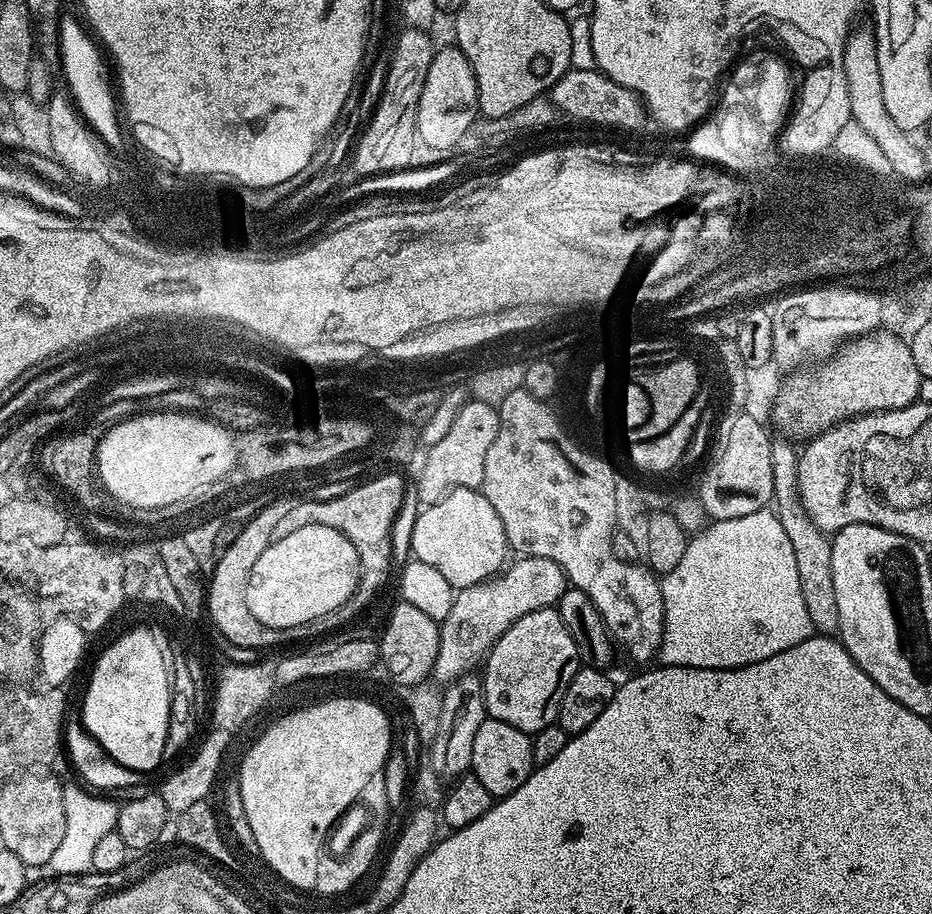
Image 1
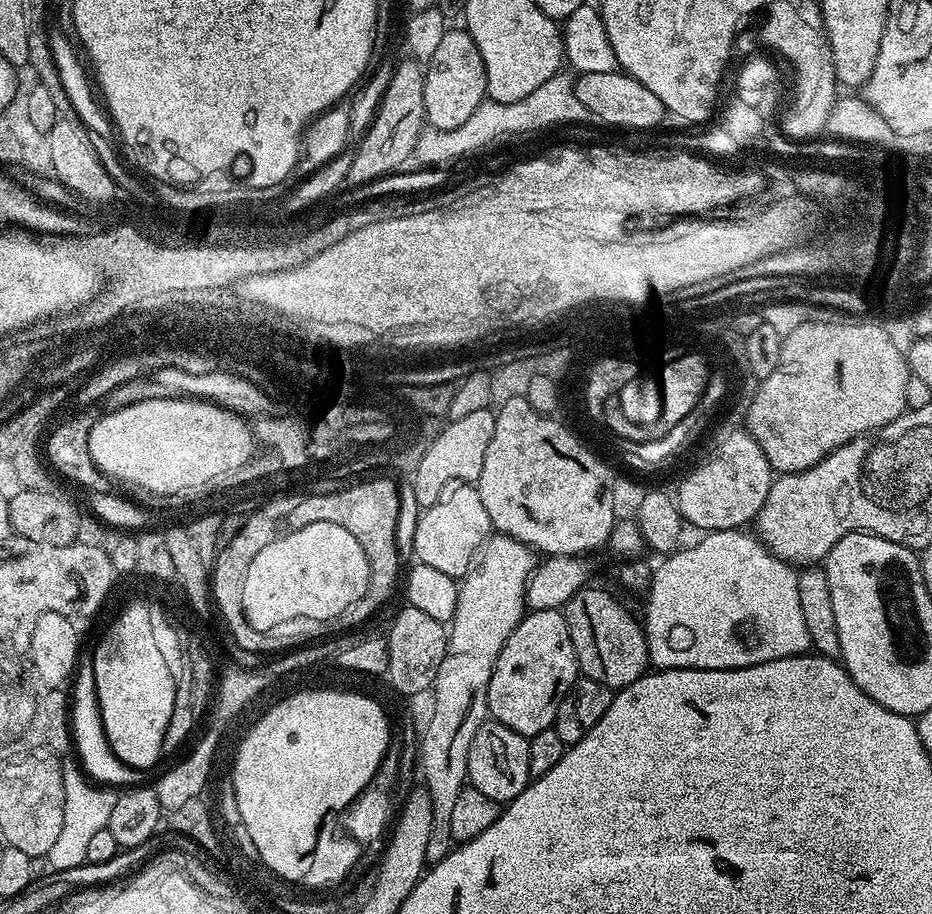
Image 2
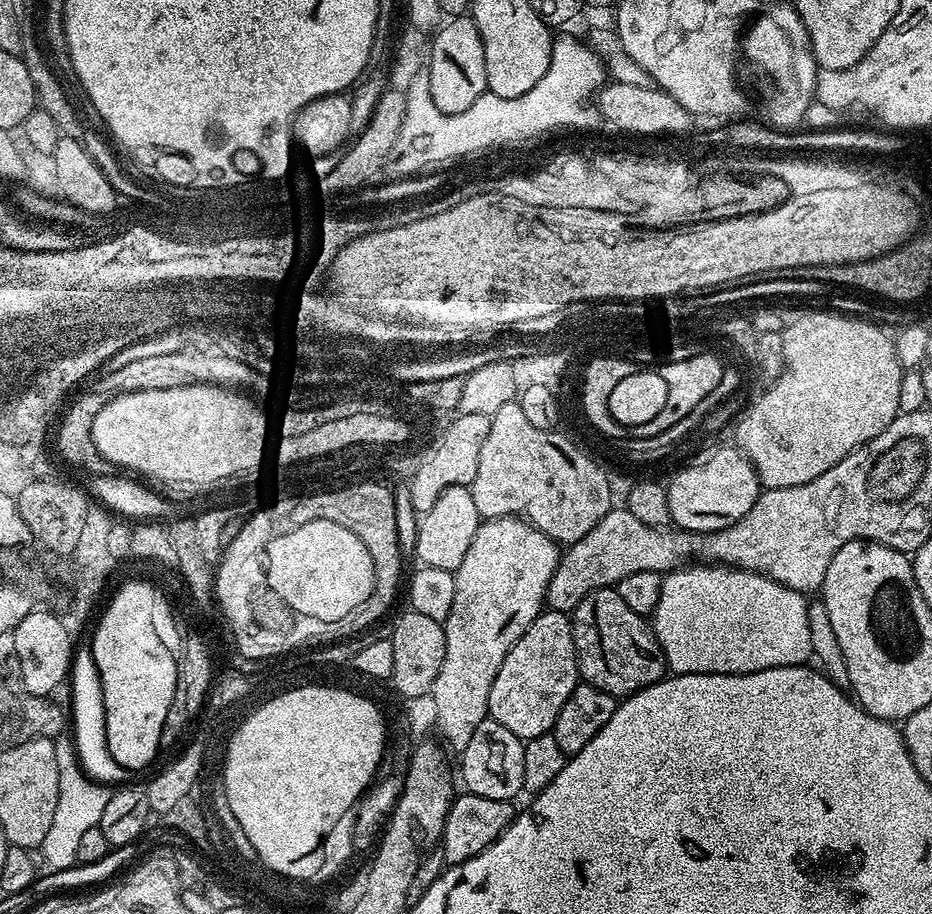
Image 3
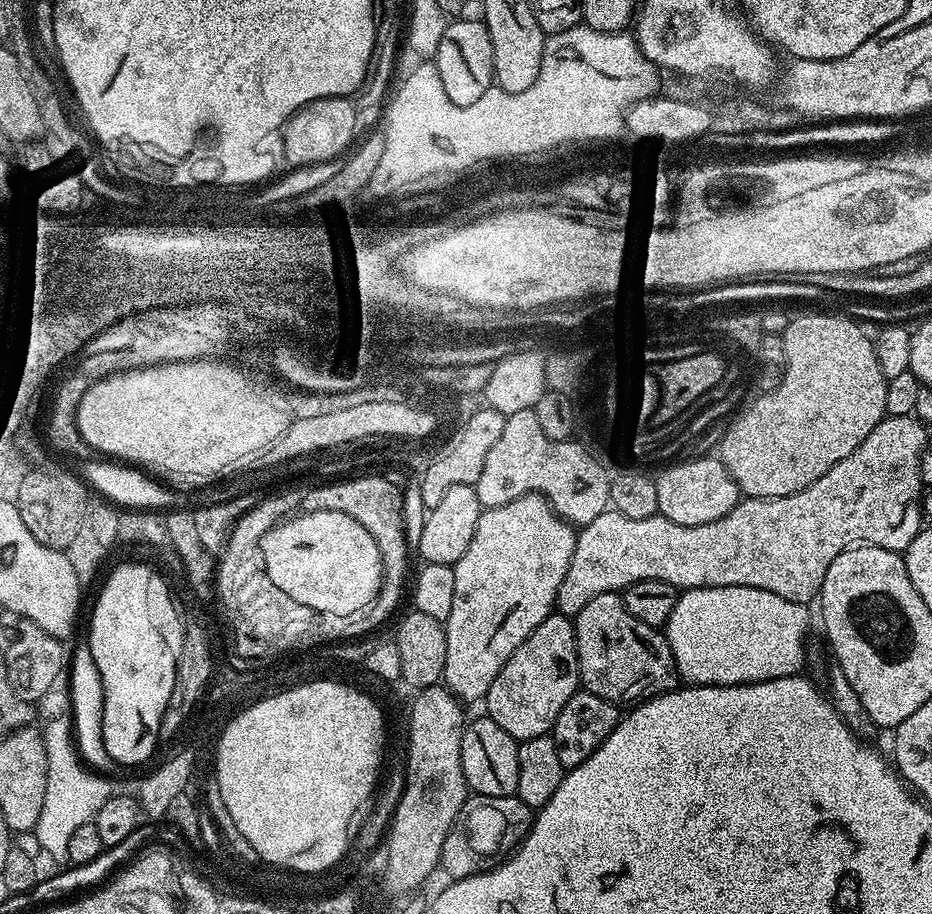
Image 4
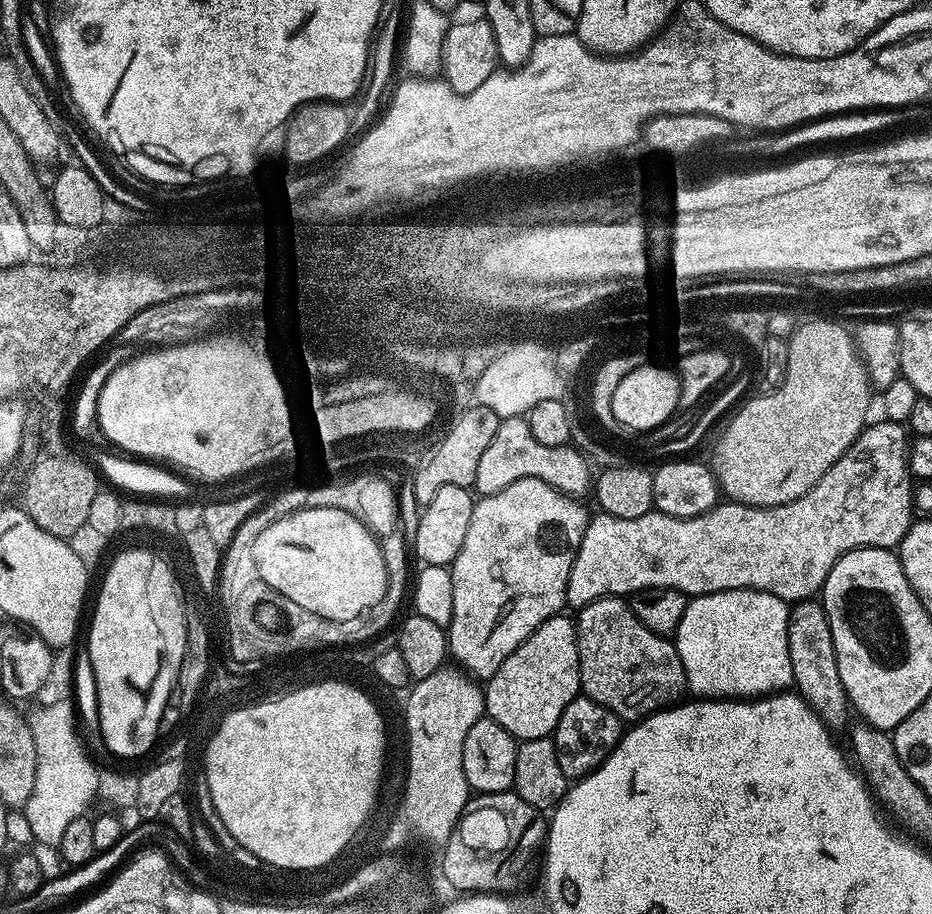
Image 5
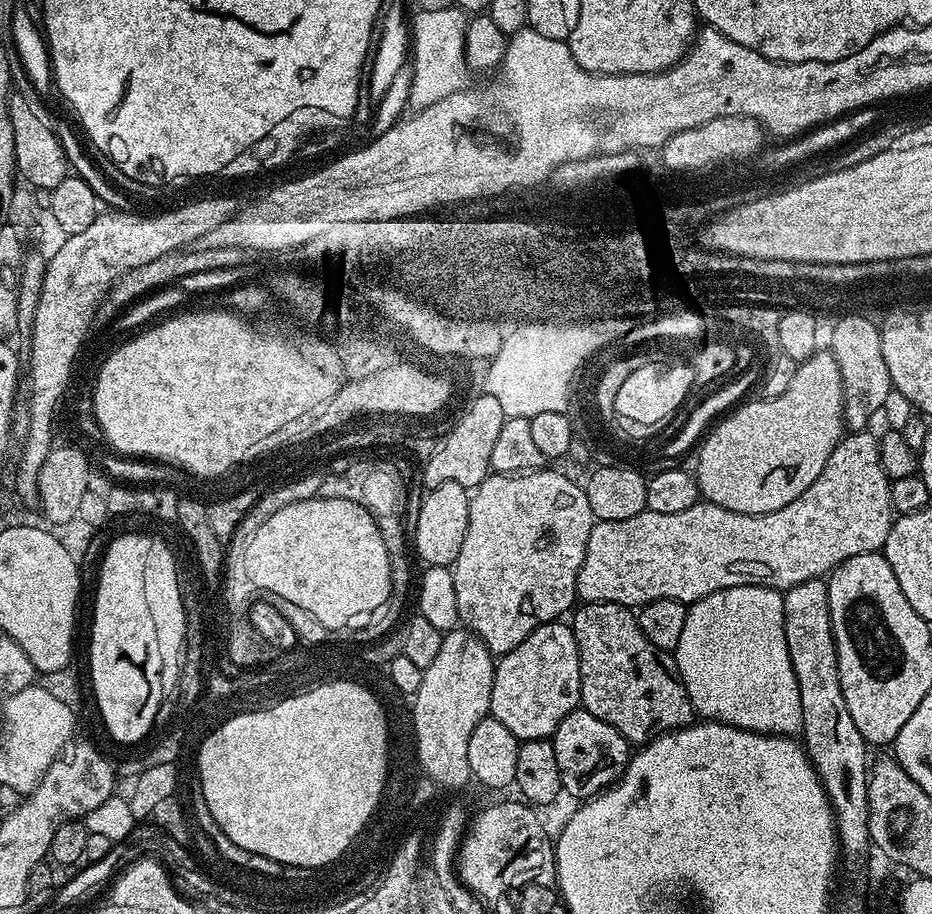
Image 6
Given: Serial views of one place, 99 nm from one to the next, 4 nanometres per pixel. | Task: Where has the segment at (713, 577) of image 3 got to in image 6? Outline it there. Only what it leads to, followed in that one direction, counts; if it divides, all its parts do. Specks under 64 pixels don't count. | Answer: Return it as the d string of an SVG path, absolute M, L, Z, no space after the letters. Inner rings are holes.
M747 584L718 590L694 601L686 614L686 626L682 626L682 638L678 638L674 655L686 694L703 719L719 720L746 732L795 737L801 731L802 698L798 694L798 678L794 678L790 650L786 650L784 598L777 589Z

